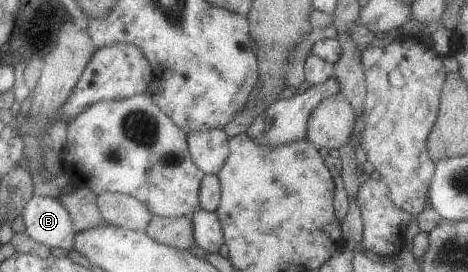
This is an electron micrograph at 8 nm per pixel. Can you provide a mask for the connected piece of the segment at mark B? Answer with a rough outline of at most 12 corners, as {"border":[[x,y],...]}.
{"border":[[35,195],[22,219],[37,242],[75,249],[73,217],[59,198]]}

